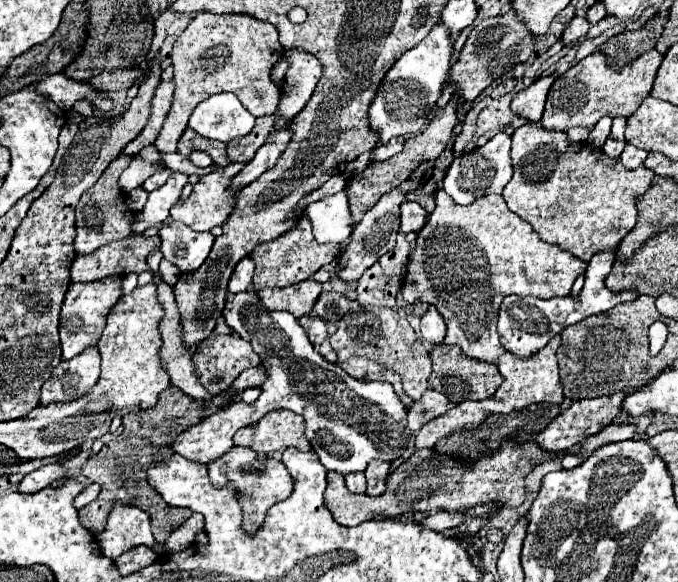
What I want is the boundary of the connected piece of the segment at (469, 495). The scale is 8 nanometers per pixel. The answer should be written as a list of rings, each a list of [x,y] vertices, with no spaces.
[[[504,440],[500,442],[498,450],[492,450],[486,456],[476,458],[476,462],[468,462],[460,456],[450,456],[450,454],[438,454],[436,448],[420,448],[416,450],[406,462],[402,462],[394,472],[388,474],[386,478],[386,492],[380,496],[368,496],[368,494],[352,494],[346,484],[344,484],[344,476],[336,474],[336,472],[328,472],[328,488],[324,492],[324,504],[328,506],[328,510],[332,512],[334,520],[342,526],[358,526],[366,520],[384,520],[384,518],[394,518],[394,516],[402,516],[406,512],[424,512],[424,514],[432,514],[438,510],[446,510],[446,512],[462,512],[466,514],[470,508],[474,506],[482,506],[482,504],[492,504],[494,510],[502,510],[502,508],[516,508],[524,502],[526,498],[526,490],[524,490],[524,476],[538,464],[550,462],[554,458],[560,458],[564,454],[572,454],[572,452],[548,452],[542,450],[542,446],[534,440],[528,440],[524,444],[518,444],[514,440]]]

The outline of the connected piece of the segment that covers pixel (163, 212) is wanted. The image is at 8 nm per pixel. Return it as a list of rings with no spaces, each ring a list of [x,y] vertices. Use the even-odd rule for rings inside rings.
[[[172,172],[172,176],[168,178],[168,182],[162,188],[148,194],[148,202],[144,204],[144,210],[134,216],[134,222],[132,222],[134,232],[142,232],[142,230],[152,228],[152,226],[160,228],[168,220],[168,210],[178,202],[180,192],[182,192],[184,184],[188,182],[186,174]],[[172,176],[178,176],[178,182],[170,184]]]

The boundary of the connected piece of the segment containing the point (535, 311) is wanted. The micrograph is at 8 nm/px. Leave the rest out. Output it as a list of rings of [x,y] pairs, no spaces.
[[[596,254],[586,268],[586,282],[578,298],[564,296],[564,298],[550,298],[550,300],[538,300],[538,298],[520,298],[520,296],[506,296],[500,306],[500,316],[498,316],[498,334],[500,334],[500,344],[508,350],[518,354],[520,358],[532,356],[536,350],[540,350],[544,344],[550,342],[550,338],[558,332],[562,332],[566,326],[572,326],[592,314],[600,314],[610,310],[612,306],[638,298],[634,292],[620,292],[612,294],[604,280],[610,276],[614,266],[614,254]]]

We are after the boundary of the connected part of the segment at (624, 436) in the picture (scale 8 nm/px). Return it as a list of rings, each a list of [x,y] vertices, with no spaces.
[[[608,424],[606,428],[602,428],[596,436],[588,436],[588,440],[584,440],[578,448],[578,452],[574,452],[578,458],[586,458],[586,454],[590,454],[590,450],[608,444],[608,442],[616,442],[616,440],[632,440],[636,434],[636,426],[634,424]]]

